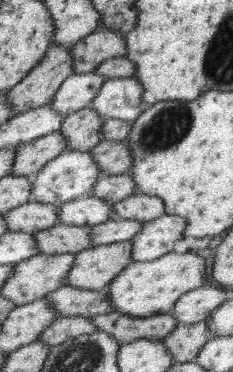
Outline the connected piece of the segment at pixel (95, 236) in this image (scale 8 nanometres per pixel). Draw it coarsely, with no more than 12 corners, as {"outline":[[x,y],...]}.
{"outline":[[119,219],[91,226],[91,245],[134,237],[144,221]]}

